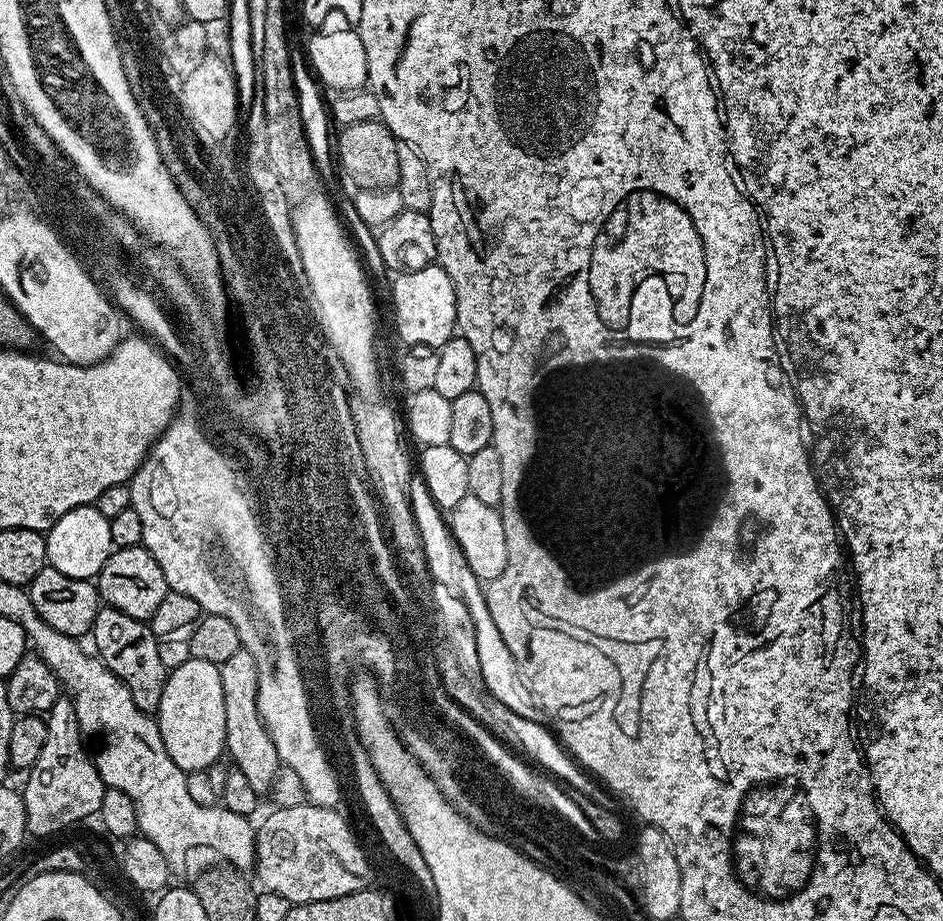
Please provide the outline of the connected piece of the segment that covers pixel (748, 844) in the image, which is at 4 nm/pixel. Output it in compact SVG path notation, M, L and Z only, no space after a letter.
M760 786L743 797L739 805L738 831L734 836L735 875L743 887L755 890L764 898L787 898L803 888L805 882L811 880L812 866L818 860L818 825L808 810L803 791L776 787Z

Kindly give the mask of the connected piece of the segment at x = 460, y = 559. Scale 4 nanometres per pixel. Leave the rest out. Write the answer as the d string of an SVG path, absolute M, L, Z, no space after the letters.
M414 474L408 486L408 496L412 506L412 513L417 522L424 552L424 564L427 564L429 577L440 587L456 586L458 592L468 607L467 619L470 621L470 636L476 649L476 665L480 668L481 678L488 689L488 695L500 703L500 707L530 719L531 722L541 722L542 713L535 700L532 699L528 687L520 679L520 672L516 668L510 650L506 650L506 642L502 642L502 634L498 634L498 626L494 626L494 618L490 618L488 603L484 597L481 581L469 568L461 548L452 537L447 521L442 519L442 512L434 503L429 488L419 474Z

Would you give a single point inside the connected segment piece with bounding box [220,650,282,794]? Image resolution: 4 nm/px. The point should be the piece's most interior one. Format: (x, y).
(247, 740)

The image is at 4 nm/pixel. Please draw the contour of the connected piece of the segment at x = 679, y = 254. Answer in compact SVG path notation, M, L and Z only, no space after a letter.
M635 192L624 200L624 208L620 212L610 214L608 228L602 229L600 240L596 240L596 256L588 256L592 260L592 288L596 288L596 300L600 300L600 316L608 320L608 324L624 324L624 312L628 312L628 296L632 296L632 284L644 276L644 272L652 272L652 268L660 268L660 272L668 272L672 280L676 280L676 288L680 288L680 304L676 304L676 316L680 320L688 320L696 309L696 300L700 300L700 284L706 284L706 258L702 238L688 216L680 212L680 207L668 204L668 200L657 198L653 192Z

